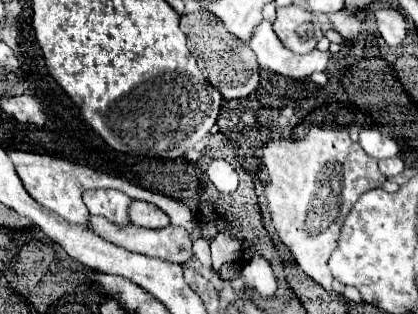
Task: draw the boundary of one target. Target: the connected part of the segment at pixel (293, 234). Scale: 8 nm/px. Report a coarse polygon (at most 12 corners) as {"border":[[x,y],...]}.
{"border":[[348,129],[275,139],[262,160],[278,237],[330,291],[358,197],[382,187]]}

